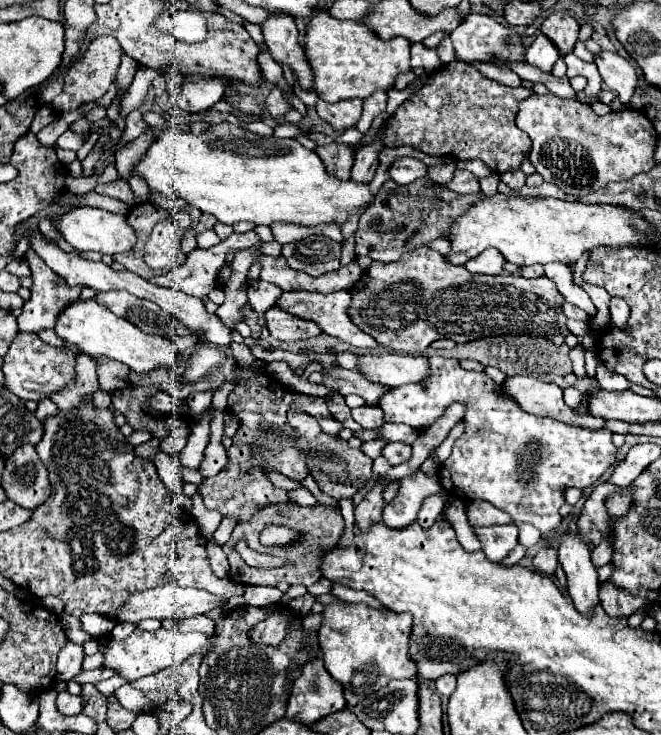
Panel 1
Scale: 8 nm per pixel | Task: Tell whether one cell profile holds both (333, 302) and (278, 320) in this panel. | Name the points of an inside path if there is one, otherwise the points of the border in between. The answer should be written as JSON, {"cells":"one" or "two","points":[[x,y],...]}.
{"cells":"two","points":[[276,304],[280,309],[293,313],[296,317],[314,321],[315,324],[319,325],[319,328],[322,328],[323,332]]}

